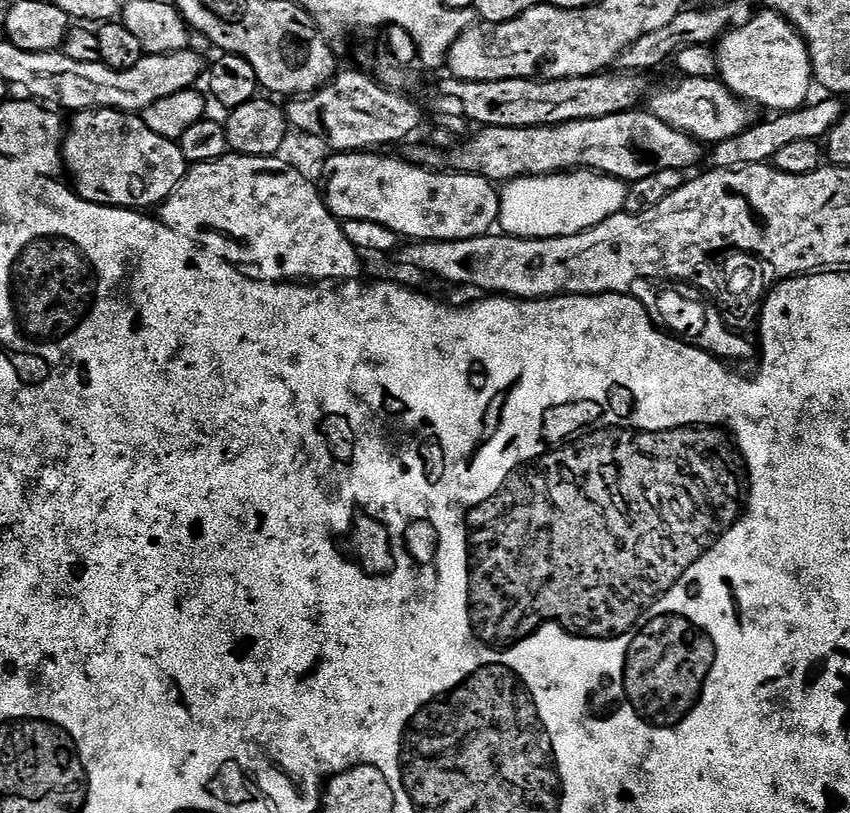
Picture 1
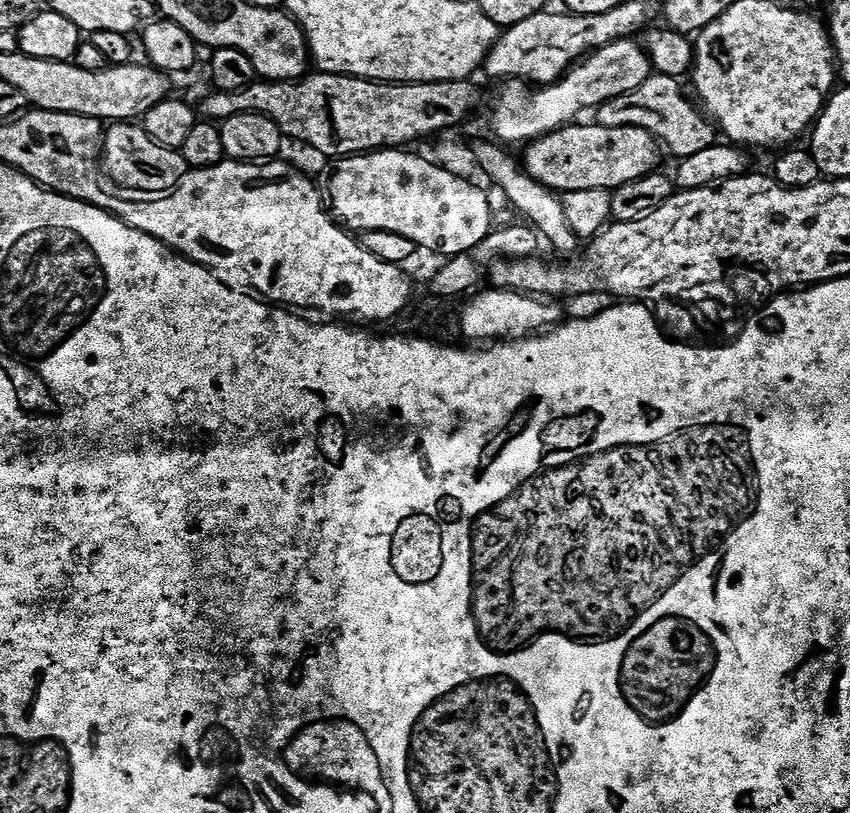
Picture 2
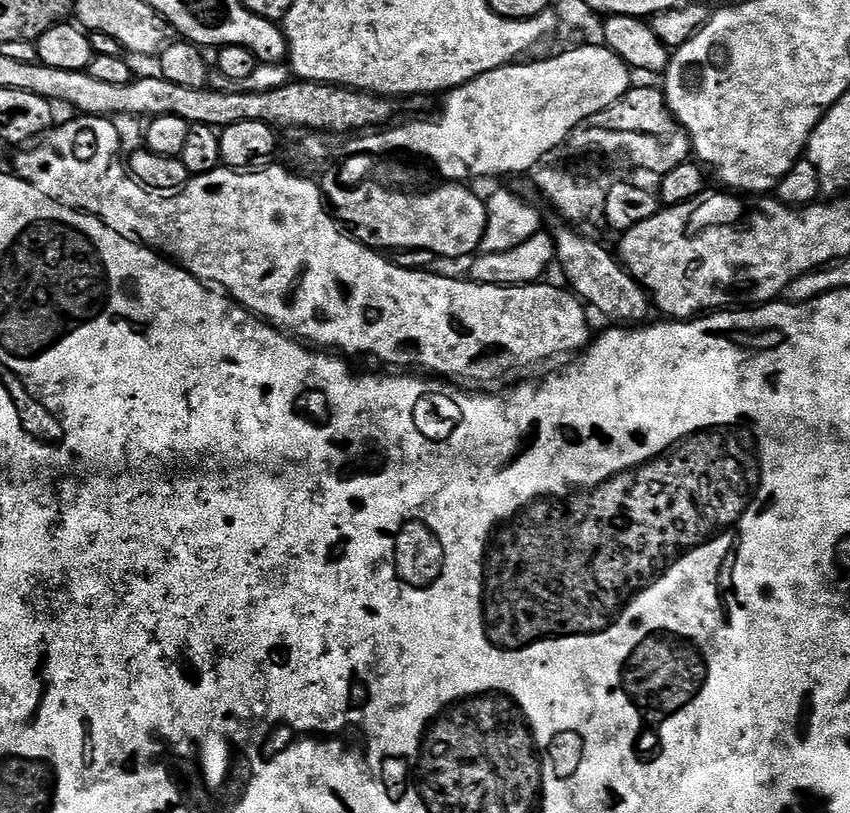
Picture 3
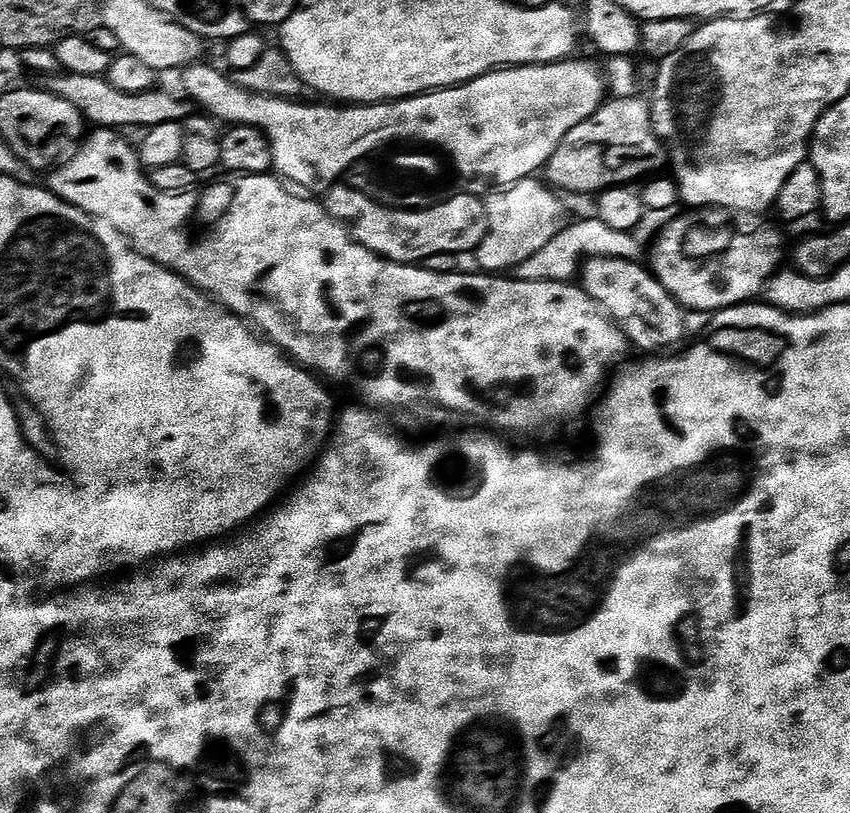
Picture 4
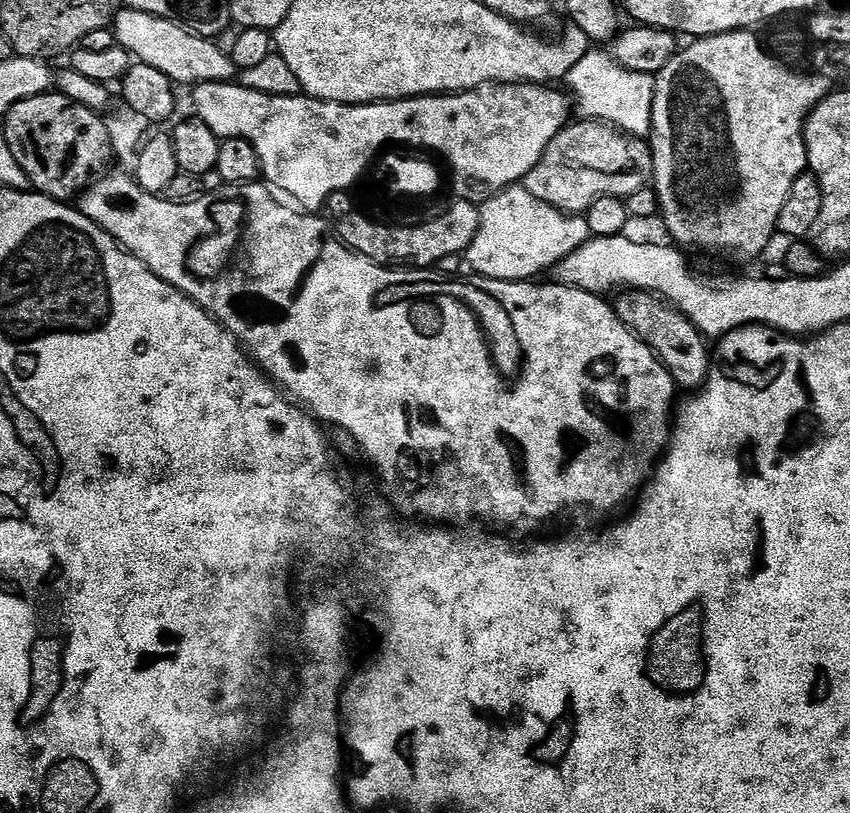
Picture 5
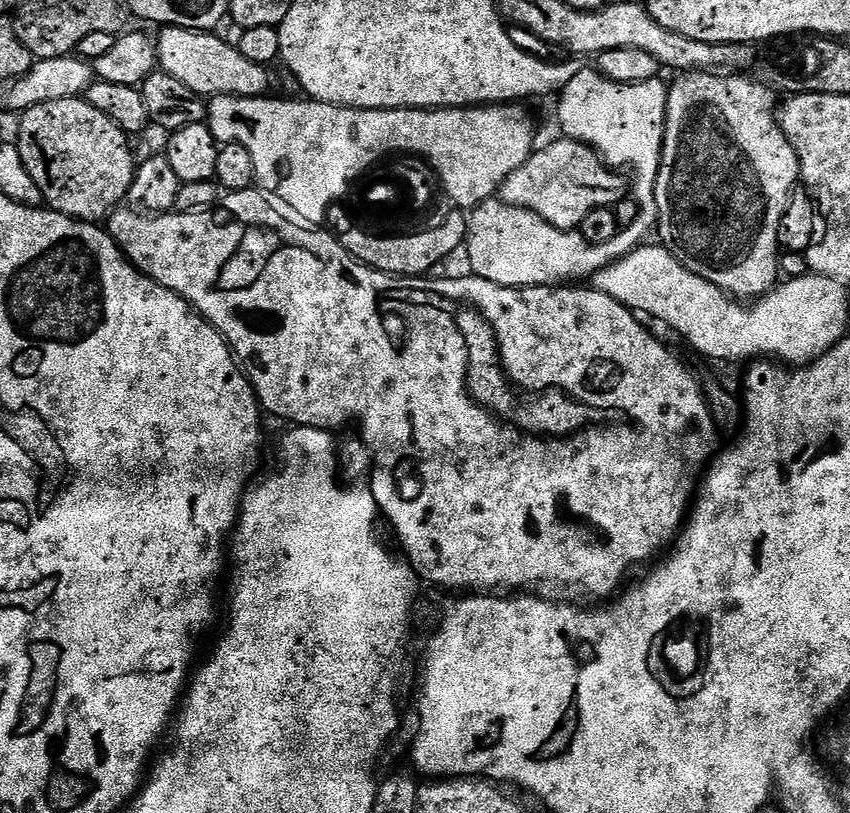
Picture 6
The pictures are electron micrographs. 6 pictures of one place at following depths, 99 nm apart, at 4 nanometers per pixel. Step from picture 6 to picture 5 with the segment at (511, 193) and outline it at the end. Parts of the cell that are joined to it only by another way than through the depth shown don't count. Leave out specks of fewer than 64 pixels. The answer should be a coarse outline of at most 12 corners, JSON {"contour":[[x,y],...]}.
{"contour":[[569,123],[522,186],[584,214],[653,180],[647,139]]}

